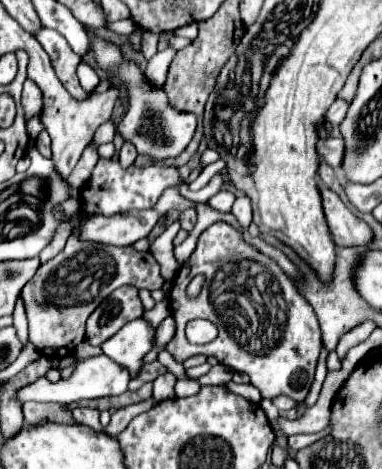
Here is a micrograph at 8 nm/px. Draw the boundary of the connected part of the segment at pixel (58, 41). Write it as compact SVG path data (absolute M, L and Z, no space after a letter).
M40 29L36 31L34 37L44 47L44 51L50 55L50 63L56 71L56 77L66 87L66 91L74 99L84 99L88 93L80 87L78 77L76 77L76 67L80 63L80 57L68 47L66 39L52 29Z

